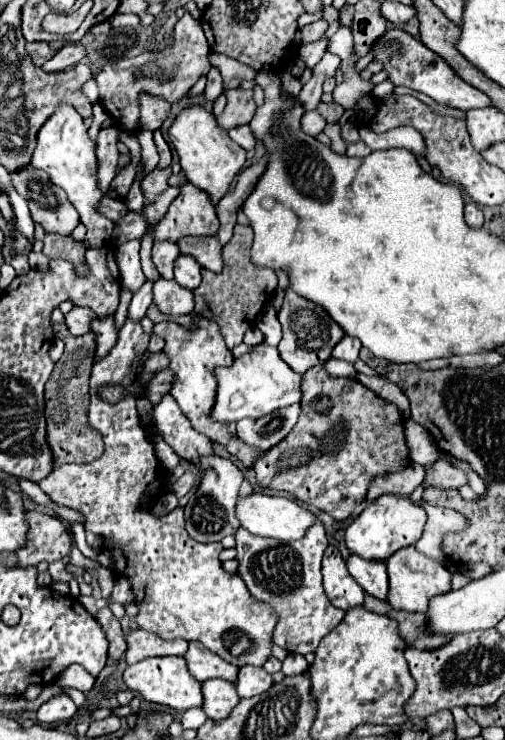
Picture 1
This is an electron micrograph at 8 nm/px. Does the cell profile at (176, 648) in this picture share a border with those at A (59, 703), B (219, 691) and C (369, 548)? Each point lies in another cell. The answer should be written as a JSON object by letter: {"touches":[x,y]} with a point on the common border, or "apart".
{"A":"apart","B":"apart","C":"apart"}

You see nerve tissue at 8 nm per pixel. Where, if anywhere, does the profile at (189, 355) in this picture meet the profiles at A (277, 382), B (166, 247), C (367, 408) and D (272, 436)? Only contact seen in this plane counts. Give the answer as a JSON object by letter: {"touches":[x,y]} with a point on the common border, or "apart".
{"A":{"touches":[216,392]},"B":"apart","C":{"touches":[258,459]},"D":{"touches":[249,444]}}

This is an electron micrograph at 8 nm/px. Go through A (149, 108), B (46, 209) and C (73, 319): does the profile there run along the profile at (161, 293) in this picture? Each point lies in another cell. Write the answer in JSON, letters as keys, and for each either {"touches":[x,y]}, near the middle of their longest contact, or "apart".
{"A":"apart","B":"apart","C":"apart"}

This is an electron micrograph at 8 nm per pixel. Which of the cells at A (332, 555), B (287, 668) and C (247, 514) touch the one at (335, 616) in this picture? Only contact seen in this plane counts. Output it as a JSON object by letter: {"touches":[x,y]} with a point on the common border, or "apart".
{"A":{"touches":[323,586]},"B":{"touches":[297,653]},"C":{"touches":[278,539]}}

